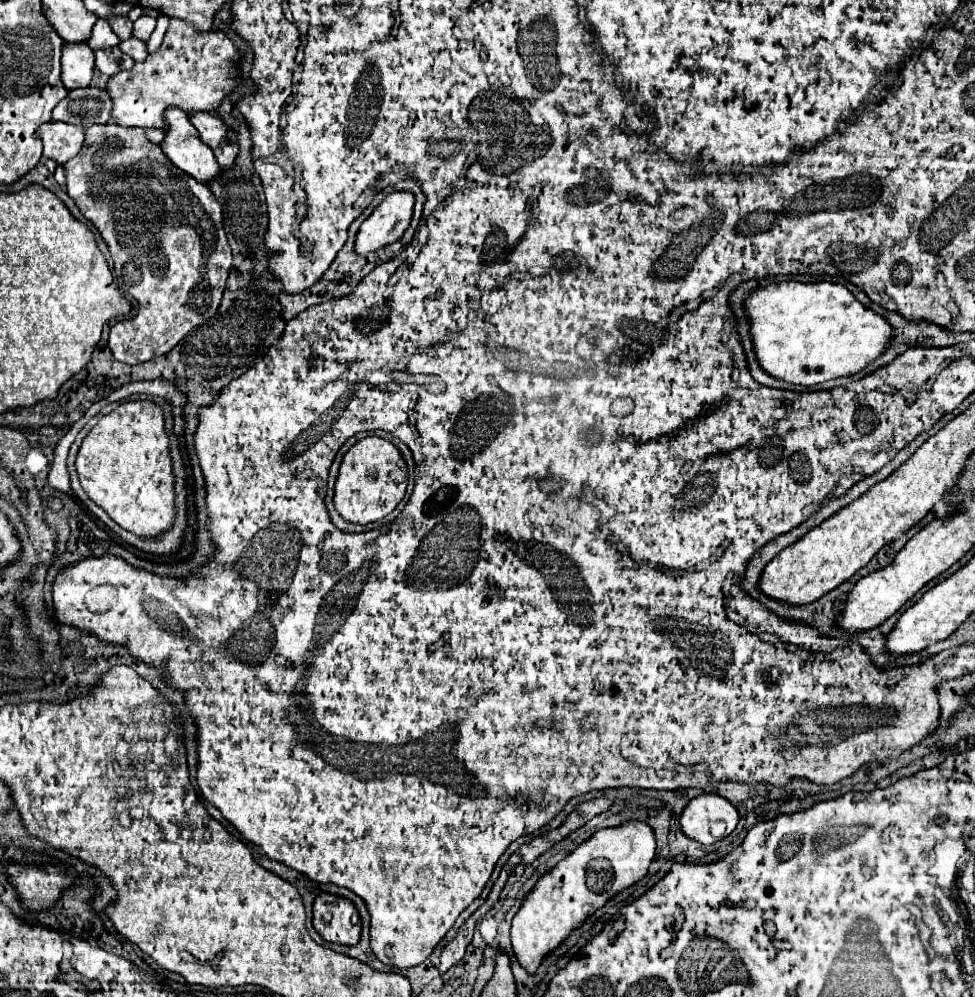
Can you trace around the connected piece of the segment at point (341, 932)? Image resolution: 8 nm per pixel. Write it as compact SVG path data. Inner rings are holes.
M321 893L315 899L313 925L317 933L329 943L357 945L361 935L361 915L353 901L331 893ZM325 913L331 913L329 923L323 921Z

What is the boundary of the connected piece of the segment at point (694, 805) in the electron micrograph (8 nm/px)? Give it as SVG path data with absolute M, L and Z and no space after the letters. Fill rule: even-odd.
M701 793L681 813L683 833L701 845L727 837L737 827L737 821L739 813L735 805L717 793Z

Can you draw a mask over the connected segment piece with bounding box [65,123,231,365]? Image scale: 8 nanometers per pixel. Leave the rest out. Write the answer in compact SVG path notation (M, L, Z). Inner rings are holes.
M117 123L89 125L85 137L87 145L83 145L77 157L65 163L67 193L71 199L79 201L83 217L97 227L101 239L107 243L119 289L137 301L135 317L113 325L109 333L109 349L115 359L137 365L167 353L187 333L215 315L231 269L231 249L223 231L223 213L211 191L171 165L159 145L145 137L143 129Z

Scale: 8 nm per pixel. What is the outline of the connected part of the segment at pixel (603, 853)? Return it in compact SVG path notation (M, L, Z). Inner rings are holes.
M629 819L619 827L607 827L593 833L561 859L559 865L543 873L513 917L511 943L519 963L529 973L535 973L541 959L579 927L587 915L647 873L649 863L655 857L655 847L655 831L645 821Z

